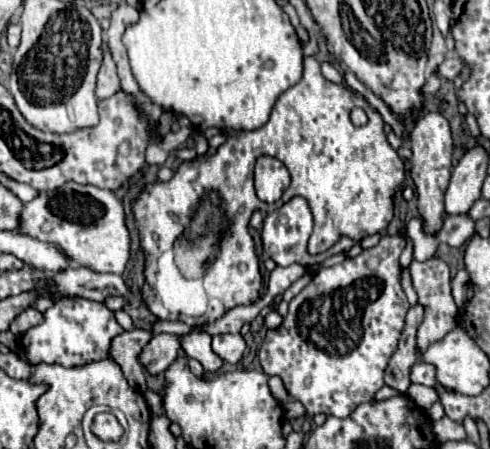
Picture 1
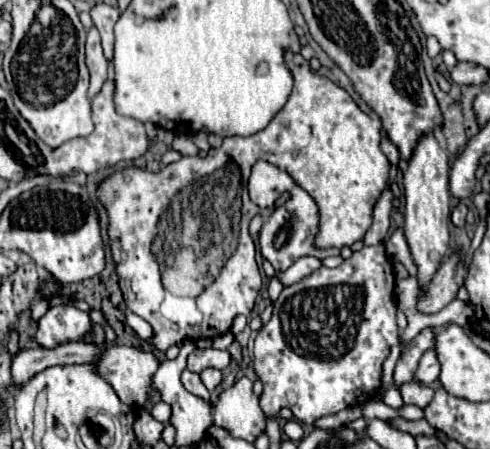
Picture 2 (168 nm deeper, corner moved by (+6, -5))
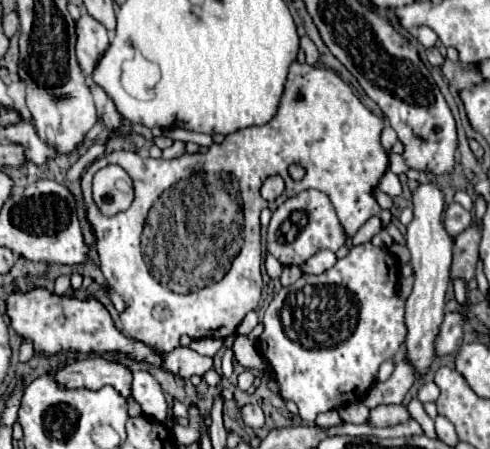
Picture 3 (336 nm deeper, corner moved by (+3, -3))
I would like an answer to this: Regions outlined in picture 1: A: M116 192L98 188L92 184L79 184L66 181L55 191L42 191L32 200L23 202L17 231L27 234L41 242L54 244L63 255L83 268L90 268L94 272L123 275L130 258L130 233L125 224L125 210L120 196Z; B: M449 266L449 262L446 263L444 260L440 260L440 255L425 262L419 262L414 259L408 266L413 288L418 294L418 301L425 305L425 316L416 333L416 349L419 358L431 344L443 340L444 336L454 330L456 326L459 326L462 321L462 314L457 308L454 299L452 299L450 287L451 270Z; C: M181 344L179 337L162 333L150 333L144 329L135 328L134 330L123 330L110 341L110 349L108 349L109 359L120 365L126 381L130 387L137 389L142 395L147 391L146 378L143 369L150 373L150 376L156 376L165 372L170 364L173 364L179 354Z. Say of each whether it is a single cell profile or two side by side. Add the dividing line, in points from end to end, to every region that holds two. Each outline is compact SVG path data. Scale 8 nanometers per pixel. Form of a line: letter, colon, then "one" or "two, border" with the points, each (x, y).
A: one
B: one
C: two, border (153, 334), (137, 354), (138, 364), (142, 369)

